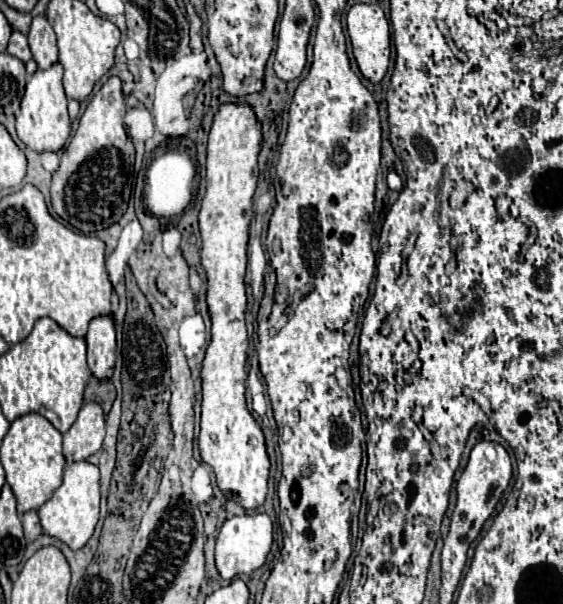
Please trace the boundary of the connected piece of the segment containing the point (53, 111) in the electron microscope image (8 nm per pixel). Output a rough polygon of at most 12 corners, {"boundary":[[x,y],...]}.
{"boundary":[[62,66],[36,70],[16,118],[34,152],[70,136]]}

